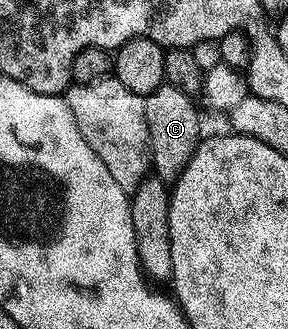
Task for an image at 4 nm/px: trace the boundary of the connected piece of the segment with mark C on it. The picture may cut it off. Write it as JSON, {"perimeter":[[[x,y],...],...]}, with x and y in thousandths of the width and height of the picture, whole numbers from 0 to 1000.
{"perimeter":[[[573,252],[517,292],[500,295],[507,322],[507,383],[514,386],[514,441],[528,459],[524,520],[569,559],[608,559],[660,480],[681,465],[701,422],[694,404],[694,353],[681,343],[684,307],[670,295]]]}

